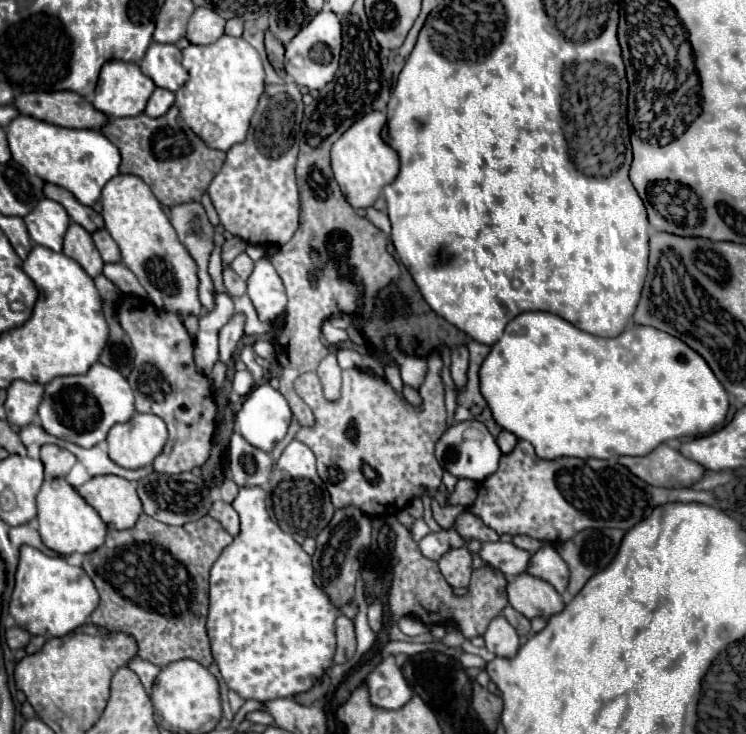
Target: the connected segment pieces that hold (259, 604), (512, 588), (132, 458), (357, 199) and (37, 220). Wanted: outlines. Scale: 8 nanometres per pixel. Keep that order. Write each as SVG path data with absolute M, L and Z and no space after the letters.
M240 488L232 508L240 516L240 534L230 546L224 548L210 570L210 612L206 632L212 646L212 656L228 688L238 692L244 700L252 698L266 702L296 696L310 690L314 682L334 664L334 622L338 616L354 620L358 606L348 602L336 608L330 602L330 596L316 586L312 558L290 534L282 532L277 522L270 520L262 488Z
M520 574L506 588L508 600L514 610L524 614L526 618L550 618L564 610L562 596L544 580L538 580L530 574Z
M134 414L126 424L116 424L108 432L108 456L122 468L144 468L162 452L168 432L162 418L154 414Z
M370 112L354 122L332 144L330 166L344 198L352 208L370 208L380 196L380 190L390 184L398 174L398 154L380 138L380 130L384 128L384 124L386 116L382 112Z
M44 198L36 204L34 212L24 218L24 222L30 228L28 234L36 244L46 246L54 252L62 250L62 240L70 226L70 218L62 204Z

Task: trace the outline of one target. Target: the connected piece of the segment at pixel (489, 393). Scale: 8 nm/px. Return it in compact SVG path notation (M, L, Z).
M522 312L514 320L508 322L502 338L490 348L490 354L482 362L478 376L480 376L480 392L482 392L484 400L488 402L488 408L492 410L492 418L496 420L496 424L502 430L512 432L516 438L530 442L536 450L536 456L544 458L544 460L646 456L658 444L662 444L666 440L708 434L716 426L722 426L722 422L726 420L726 414L728 414L728 394L722 388L722 384L718 384L718 378L710 372L706 360L702 360L702 356L698 356L698 352L694 352L692 348L686 348L686 344L682 344L682 340L674 340L674 336L670 336L666 332L658 332L656 328L650 328L650 326L632 326L616 338L600 338L600 336L592 336L588 332L578 330L564 318L550 314L550 312Z

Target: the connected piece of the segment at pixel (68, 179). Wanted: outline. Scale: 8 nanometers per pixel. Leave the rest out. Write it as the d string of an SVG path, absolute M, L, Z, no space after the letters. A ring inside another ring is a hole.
M16 116L6 128L12 158L22 164L30 174L40 176L44 182L70 190L84 206L92 206L104 184L118 174L120 152L98 130L72 130L54 126L32 116Z

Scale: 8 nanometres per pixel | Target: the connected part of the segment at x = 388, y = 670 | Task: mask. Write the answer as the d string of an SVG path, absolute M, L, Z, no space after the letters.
M386 656L376 666L376 670L366 678L366 682L370 686L372 704L380 706L380 708L388 708L388 710L402 708L414 696L412 688L406 684L406 678L402 676L394 656Z

